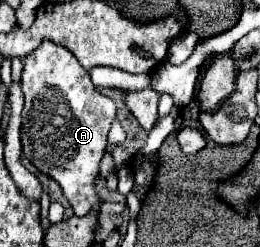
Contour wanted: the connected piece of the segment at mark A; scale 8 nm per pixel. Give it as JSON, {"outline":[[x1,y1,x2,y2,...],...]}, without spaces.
{"outline":[[44,41,40,49,34,49,34,53,30,53,30,57,24,59,22,91,26,99,22,109,24,155,30,159,30,163,38,167,40,173,52,177,62,187,76,215,90,215,94,211,100,211,102,201,94,189,94,181,100,177,100,159,108,145,106,137,108,137,112,119,116,117,114,101,106,95,100,95,96,87,92,85,88,71,82,69,82,65,78,65,78,59,68,49,62,49,62,45,54,41]]}

